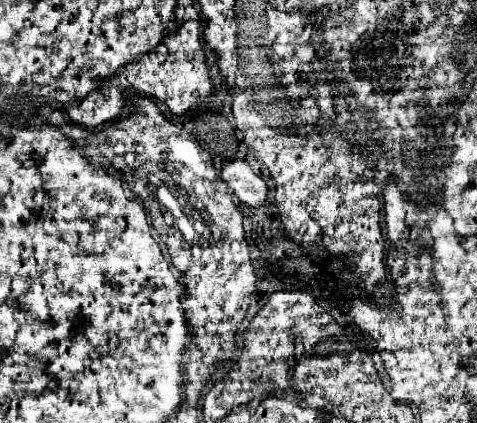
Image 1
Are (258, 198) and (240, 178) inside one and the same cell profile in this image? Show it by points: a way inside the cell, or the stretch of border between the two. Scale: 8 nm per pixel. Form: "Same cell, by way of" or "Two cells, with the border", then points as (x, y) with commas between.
Same cell, by way of (243, 194)

